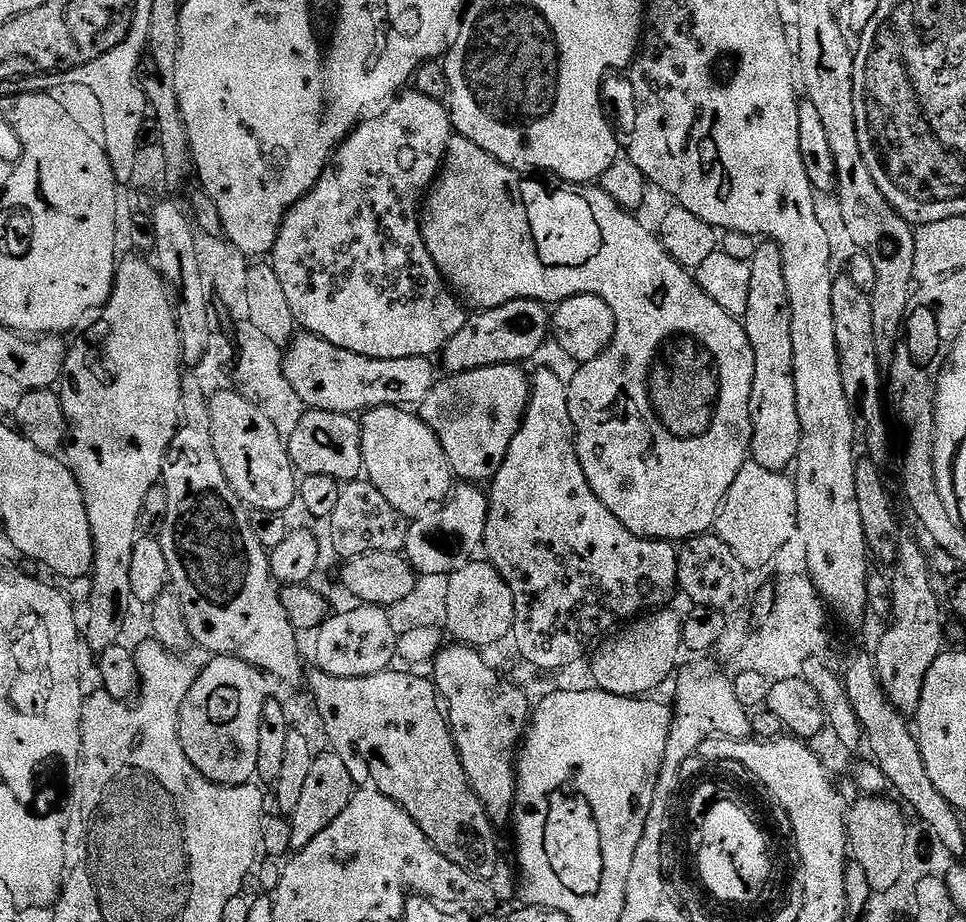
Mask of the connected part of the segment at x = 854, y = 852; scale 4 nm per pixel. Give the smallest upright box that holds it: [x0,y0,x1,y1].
[846,795,908,893]

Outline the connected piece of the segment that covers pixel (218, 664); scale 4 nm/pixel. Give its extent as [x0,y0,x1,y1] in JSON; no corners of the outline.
[180,656,270,784]

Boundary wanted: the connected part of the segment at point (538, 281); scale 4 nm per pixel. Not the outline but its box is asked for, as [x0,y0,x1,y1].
[420,135,754,542]

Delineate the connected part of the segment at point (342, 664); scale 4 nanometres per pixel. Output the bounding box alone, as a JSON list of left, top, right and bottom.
[315,606,398,678]

